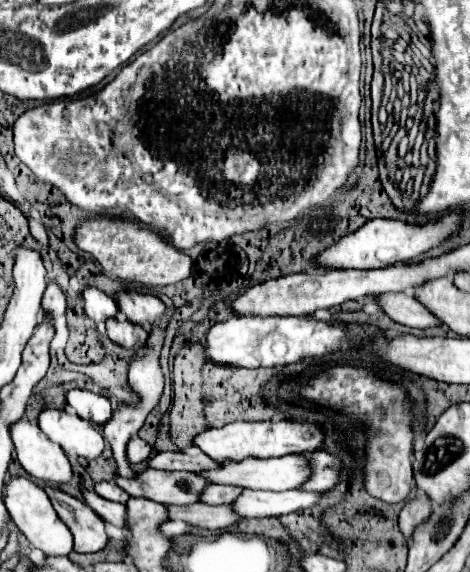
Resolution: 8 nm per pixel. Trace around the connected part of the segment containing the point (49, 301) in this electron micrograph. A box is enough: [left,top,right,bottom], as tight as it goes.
[42,282,66,320]

